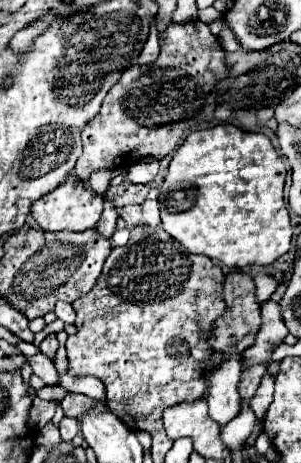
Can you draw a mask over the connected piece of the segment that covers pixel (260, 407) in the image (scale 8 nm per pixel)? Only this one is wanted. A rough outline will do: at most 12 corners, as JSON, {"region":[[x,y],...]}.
{"region":[[265,372],[253,402],[255,414],[263,420],[273,400],[273,376]]}

